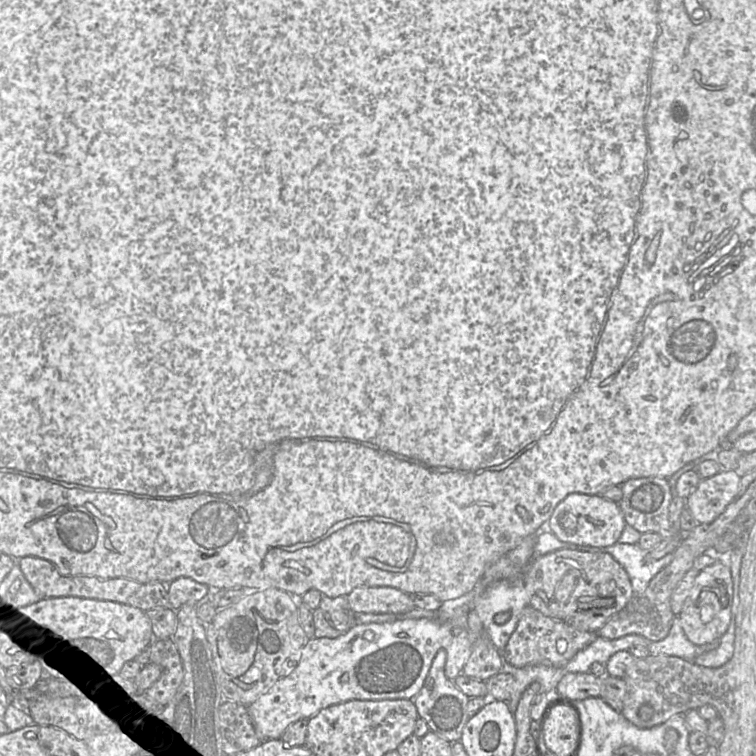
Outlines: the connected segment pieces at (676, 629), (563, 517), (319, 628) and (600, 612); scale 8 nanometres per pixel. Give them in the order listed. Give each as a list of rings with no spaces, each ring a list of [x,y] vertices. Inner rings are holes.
[[[674,617],[668,635],[660,641],[647,645],[650,655],[667,655],[693,661],[697,656],[716,649],[720,645],[720,639],[704,645],[695,645],[686,637],[680,620]]]
[[[571,493],[554,509],[547,522],[558,539],[577,545],[607,547],[618,542],[626,522],[619,504],[601,495]]]
[[[346,595],[323,596],[319,606],[312,611],[315,638],[337,638],[357,624]]]
[[[557,550],[534,558],[523,575],[528,604],[583,631],[597,632],[633,598],[625,569],[608,553]]]

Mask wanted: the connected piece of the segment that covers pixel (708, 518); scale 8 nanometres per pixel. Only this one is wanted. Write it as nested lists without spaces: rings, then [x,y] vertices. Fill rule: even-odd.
[[[735,470],[720,471],[702,479],[686,498],[686,507],[699,524],[709,524],[720,516],[739,491],[741,476]]]

